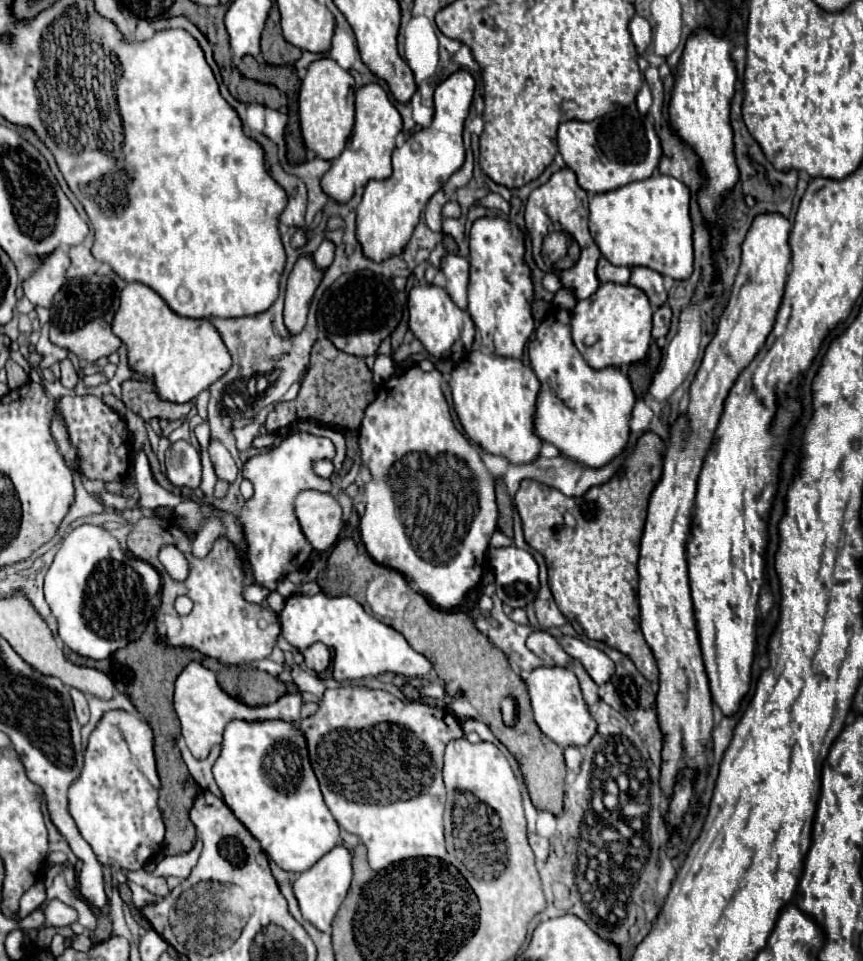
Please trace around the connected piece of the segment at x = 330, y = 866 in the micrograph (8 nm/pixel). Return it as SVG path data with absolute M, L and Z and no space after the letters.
M337 844L333 850L329 850L325 856L321 856L315 862L315 866L311 866L303 874L299 874L299 878L293 884L293 892L299 900L299 908L301 908L303 918L307 918L311 924L315 924L323 932L327 932L331 928L331 922L333 922L341 902L347 896L351 876L353 876L351 860L353 860L351 850L345 848L343 844Z

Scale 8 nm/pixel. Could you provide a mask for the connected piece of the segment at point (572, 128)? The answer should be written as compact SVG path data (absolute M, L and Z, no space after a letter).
M635 104L615 108L593 122L567 120L559 124L559 152L565 164L577 174L579 186L589 194L615 190L635 180L645 180L653 174L661 160L661 144L653 122L643 116Z

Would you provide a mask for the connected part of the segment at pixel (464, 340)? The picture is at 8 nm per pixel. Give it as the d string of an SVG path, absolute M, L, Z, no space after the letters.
M433 284L411 288L411 292L409 292L409 328L415 334L415 338L419 338L421 344L427 348L427 352L435 358L445 358L449 352L467 352L467 350L471 350L473 338L475 338L475 324L473 324L469 312L461 310L451 300L451 296L447 294L445 288L439 288Z

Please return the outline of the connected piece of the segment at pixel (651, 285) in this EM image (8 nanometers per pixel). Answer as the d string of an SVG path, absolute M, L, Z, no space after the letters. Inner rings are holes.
M635 266L631 270L631 278L629 284L639 286L647 298L653 309L663 306L667 302L667 292L663 288L663 276L651 268L643 268L643 266Z

